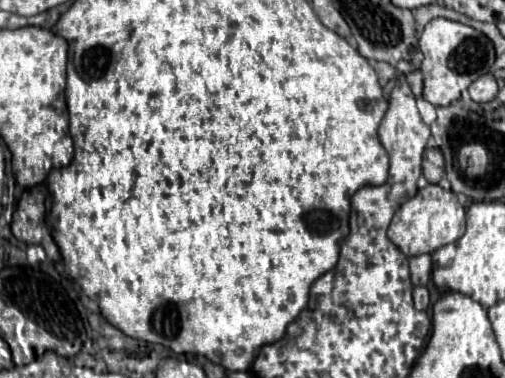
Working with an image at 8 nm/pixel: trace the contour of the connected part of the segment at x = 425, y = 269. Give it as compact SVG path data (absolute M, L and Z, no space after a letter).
M417 255L409 257L409 269L411 269L411 281L413 285L427 285L431 277L431 255Z

